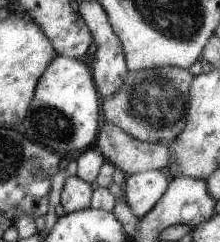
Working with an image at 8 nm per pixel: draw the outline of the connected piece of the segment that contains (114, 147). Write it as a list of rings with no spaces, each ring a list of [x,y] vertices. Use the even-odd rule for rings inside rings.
[[[103,120],[98,129],[96,143],[104,159],[112,162],[126,176],[162,169],[168,165],[170,159],[167,145],[152,145],[152,142],[134,139],[120,127]]]

